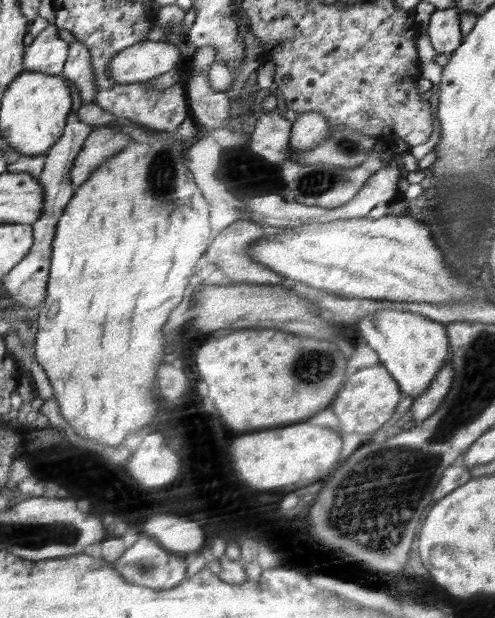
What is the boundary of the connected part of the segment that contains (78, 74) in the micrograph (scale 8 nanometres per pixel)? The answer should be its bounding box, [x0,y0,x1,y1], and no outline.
[62,39,98,106]

